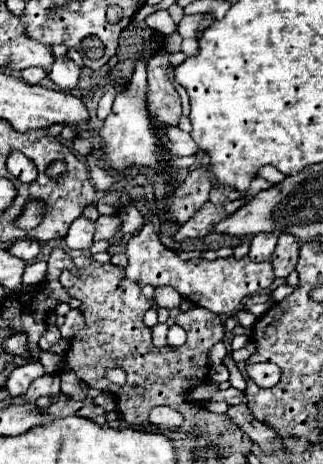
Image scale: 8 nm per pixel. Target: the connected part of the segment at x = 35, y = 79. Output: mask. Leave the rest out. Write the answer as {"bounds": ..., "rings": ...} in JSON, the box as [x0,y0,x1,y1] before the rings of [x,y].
{"bounds":[21,67,47,83],"rings":[[[29,67],[29,69],[23,69],[21,71],[21,79],[25,83],[39,83],[45,75],[47,75],[47,71],[45,69],[39,69],[39,67]]]}

